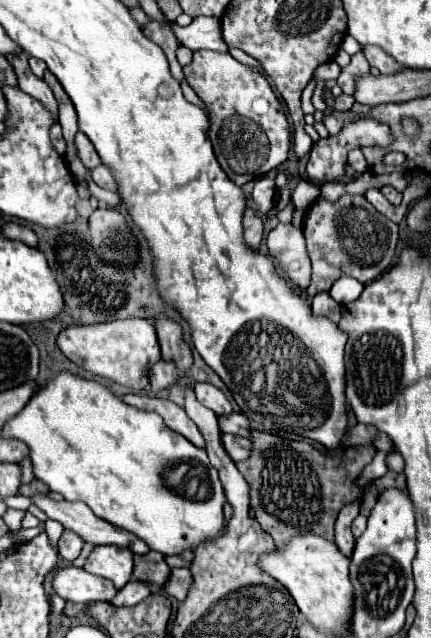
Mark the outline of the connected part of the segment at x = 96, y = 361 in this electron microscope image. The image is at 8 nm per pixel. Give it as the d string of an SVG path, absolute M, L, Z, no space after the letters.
M128 318L104 322L98 326L70 326L58 336L58 346L66 358L76 366L98 374L102 378L114 380L132 390L148 388L148 370L160 360L160 344L156 338L156 328L150 320Z

